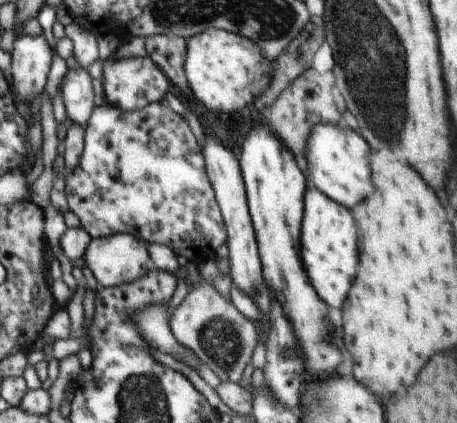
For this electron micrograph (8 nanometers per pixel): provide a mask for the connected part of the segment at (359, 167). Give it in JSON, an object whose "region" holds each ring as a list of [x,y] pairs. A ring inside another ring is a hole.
{"region":[[[344,123],[315,125],[307,139],[307,170],[316,187],[344,207],[354,207],[366,201],[374,191],[370,147],[359,133]]]}

